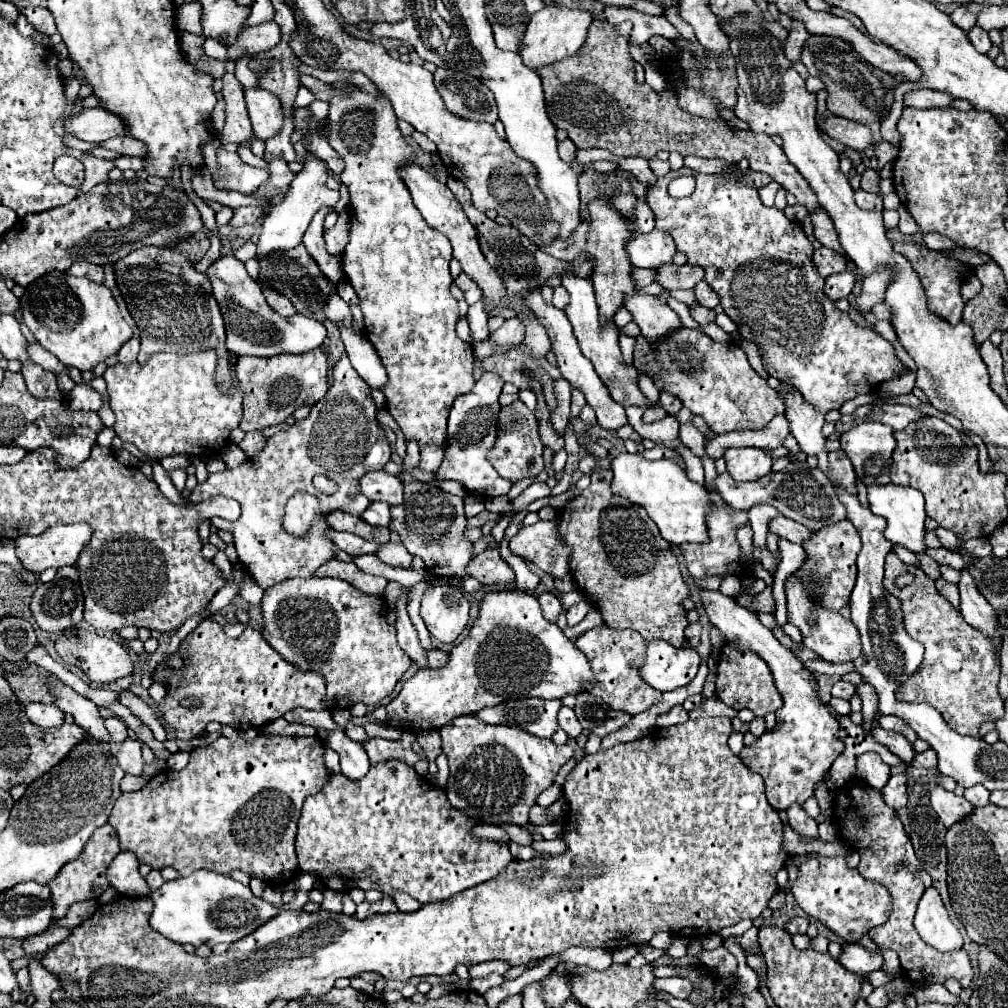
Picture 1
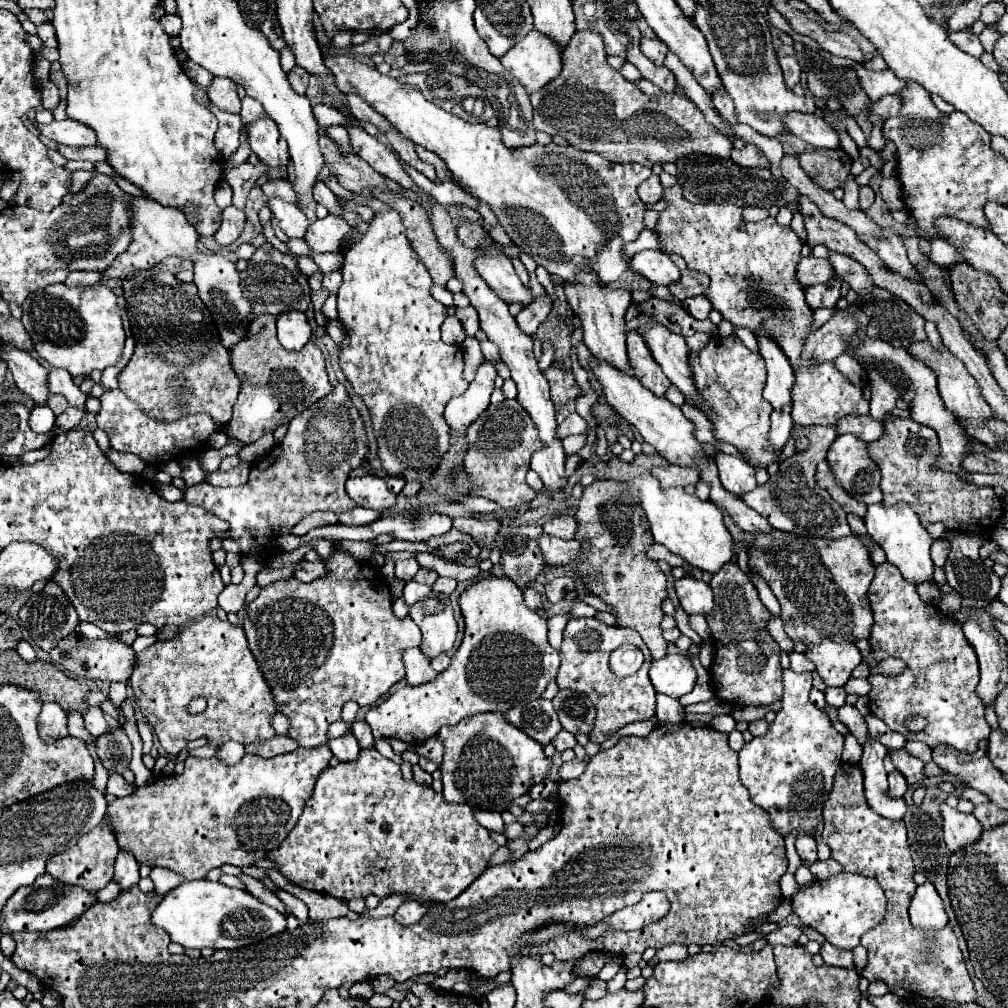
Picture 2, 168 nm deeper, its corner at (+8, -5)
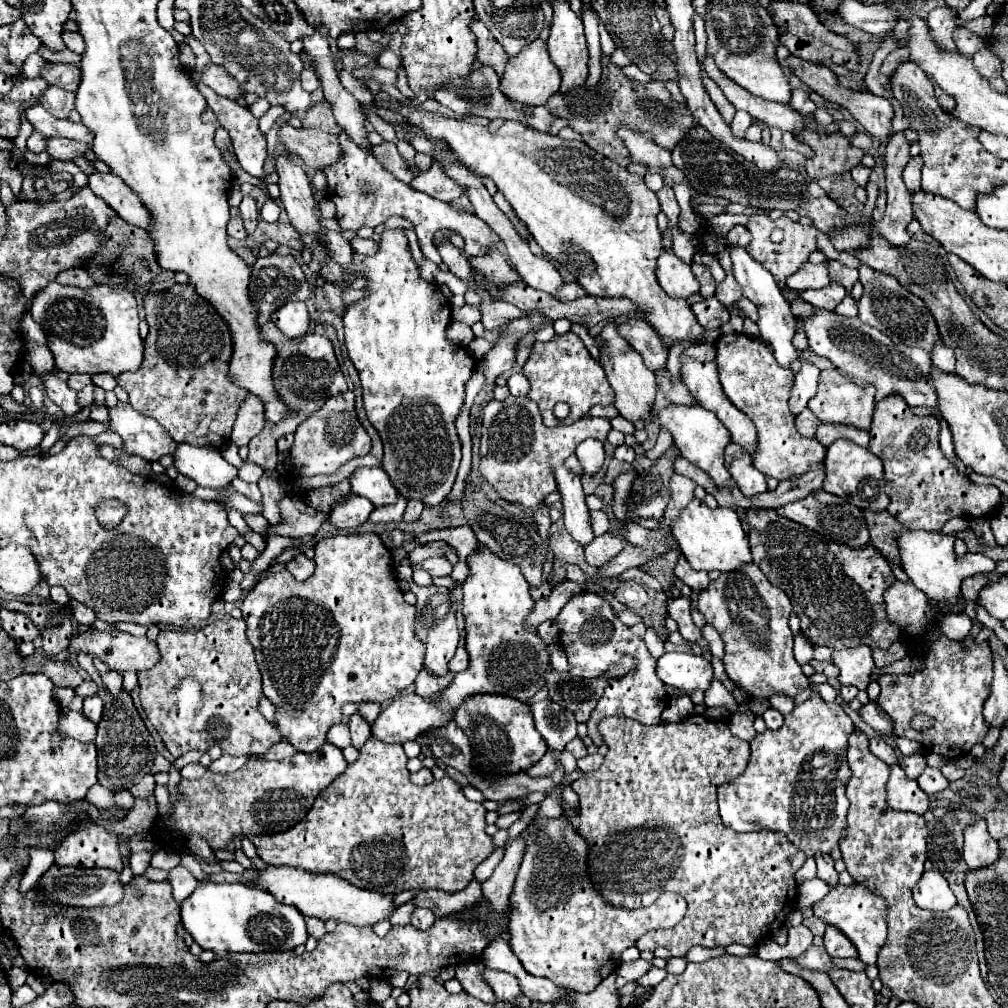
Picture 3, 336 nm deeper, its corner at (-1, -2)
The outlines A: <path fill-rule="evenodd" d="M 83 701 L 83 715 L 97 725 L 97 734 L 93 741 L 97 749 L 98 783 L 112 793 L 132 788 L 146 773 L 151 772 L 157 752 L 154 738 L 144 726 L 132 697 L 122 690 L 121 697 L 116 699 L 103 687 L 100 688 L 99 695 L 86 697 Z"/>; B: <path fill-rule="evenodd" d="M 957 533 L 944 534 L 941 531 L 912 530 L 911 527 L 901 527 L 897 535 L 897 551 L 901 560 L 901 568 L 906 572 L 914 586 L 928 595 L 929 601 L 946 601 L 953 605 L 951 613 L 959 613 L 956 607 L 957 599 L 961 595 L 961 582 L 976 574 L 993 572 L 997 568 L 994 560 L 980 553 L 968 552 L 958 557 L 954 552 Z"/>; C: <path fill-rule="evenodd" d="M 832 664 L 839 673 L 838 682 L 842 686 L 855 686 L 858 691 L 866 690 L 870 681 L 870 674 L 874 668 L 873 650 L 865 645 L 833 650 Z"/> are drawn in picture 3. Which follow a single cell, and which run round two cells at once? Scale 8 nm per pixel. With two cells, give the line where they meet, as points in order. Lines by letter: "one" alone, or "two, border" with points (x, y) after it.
A: two, border (99, 695), (98, 697), (103, 703), (103, 709), (97, 725)
B: one
C: one

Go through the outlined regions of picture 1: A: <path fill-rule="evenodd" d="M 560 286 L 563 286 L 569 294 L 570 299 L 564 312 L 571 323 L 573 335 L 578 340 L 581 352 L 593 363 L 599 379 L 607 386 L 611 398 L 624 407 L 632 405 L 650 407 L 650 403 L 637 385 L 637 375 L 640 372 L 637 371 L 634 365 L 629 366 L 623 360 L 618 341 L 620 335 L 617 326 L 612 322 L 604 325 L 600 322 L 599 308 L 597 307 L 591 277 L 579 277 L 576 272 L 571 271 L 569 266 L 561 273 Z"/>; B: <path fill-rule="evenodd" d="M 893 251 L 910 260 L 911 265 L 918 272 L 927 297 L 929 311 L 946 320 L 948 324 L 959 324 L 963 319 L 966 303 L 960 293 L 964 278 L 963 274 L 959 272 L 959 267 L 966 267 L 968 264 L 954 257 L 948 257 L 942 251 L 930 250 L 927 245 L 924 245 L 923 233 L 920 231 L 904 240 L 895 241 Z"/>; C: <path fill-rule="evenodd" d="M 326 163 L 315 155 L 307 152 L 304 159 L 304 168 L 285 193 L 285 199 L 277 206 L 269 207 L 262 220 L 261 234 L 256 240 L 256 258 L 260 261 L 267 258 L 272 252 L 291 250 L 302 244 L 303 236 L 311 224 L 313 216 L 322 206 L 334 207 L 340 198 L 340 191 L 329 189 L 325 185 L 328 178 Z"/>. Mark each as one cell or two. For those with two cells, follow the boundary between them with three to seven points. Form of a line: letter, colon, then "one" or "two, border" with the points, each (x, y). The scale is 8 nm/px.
A: one
B: one
C: one

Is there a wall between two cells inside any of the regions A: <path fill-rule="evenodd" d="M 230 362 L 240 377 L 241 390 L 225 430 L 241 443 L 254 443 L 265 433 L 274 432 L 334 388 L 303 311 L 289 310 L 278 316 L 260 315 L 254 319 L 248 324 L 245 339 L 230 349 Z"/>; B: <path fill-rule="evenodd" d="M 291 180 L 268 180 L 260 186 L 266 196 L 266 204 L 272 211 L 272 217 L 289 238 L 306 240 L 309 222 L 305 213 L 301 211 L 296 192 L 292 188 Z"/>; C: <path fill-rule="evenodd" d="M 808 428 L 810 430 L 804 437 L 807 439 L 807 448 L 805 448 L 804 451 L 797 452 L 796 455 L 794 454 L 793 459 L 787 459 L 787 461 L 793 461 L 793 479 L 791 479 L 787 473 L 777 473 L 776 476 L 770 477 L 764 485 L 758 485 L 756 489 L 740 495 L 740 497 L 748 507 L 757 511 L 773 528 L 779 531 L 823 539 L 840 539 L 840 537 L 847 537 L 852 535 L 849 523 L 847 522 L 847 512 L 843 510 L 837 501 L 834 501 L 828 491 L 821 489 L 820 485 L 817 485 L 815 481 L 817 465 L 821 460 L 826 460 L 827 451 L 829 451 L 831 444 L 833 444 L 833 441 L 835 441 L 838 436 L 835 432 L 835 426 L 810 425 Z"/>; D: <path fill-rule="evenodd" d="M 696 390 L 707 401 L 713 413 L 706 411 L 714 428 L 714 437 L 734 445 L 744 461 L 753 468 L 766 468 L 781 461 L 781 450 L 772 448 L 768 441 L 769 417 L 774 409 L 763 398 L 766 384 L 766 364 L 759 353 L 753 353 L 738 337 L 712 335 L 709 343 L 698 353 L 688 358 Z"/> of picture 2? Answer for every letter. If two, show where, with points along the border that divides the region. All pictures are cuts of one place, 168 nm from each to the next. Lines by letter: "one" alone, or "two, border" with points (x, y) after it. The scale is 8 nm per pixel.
A: two, border (276, 316), (276, 337), (289, 351), (298, 350), (308, 341), (312, 341)
B: two, border (266, 198), (277, 197), (298, 206)
C: one
D: one

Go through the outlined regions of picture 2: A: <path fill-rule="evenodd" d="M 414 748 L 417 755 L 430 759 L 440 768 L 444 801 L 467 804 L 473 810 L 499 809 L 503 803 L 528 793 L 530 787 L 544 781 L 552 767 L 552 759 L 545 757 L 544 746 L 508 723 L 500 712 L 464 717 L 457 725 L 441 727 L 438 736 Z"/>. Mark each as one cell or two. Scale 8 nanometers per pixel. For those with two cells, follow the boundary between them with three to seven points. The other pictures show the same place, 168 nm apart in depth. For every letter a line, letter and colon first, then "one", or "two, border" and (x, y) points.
A: two, border (438, 736), (443, 746), (440, 767)

